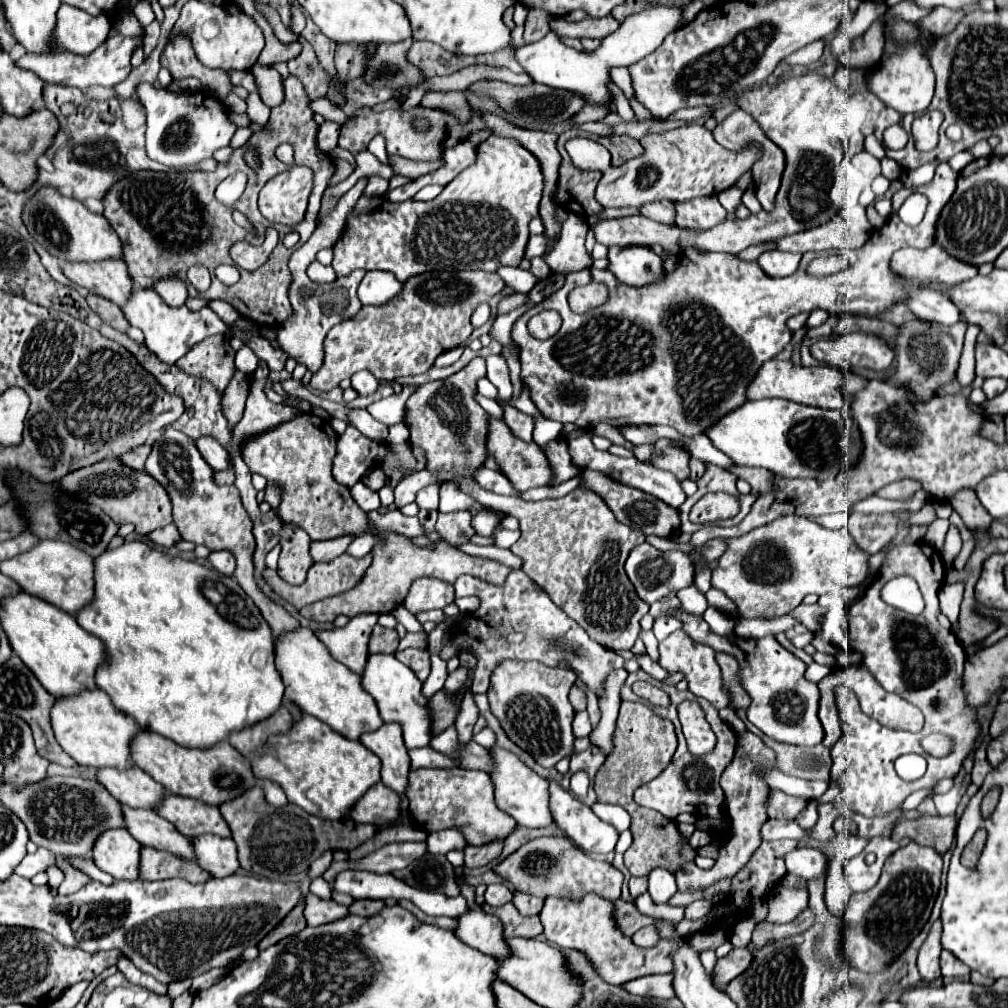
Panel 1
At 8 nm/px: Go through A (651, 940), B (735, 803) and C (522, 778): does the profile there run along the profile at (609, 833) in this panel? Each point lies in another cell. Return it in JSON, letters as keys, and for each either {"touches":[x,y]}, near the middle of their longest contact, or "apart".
{"A":"apart","B":"apart","C":{"touches":[548,801]}}

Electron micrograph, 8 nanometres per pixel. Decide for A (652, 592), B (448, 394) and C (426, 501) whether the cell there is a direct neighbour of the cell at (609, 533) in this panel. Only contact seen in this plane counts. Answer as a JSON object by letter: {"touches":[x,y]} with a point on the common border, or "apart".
{"A":{"touches":[628,577]},"B":{"touches":[448,470]},"C":{"touches":[422,489]}}

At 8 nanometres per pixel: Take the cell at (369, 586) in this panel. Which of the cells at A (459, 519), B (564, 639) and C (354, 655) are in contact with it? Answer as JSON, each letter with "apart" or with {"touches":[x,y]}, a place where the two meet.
{"A":{"touches":[450,543]},"B":{"touches":[483,579]},"C":{"touches":[364,613]}}

